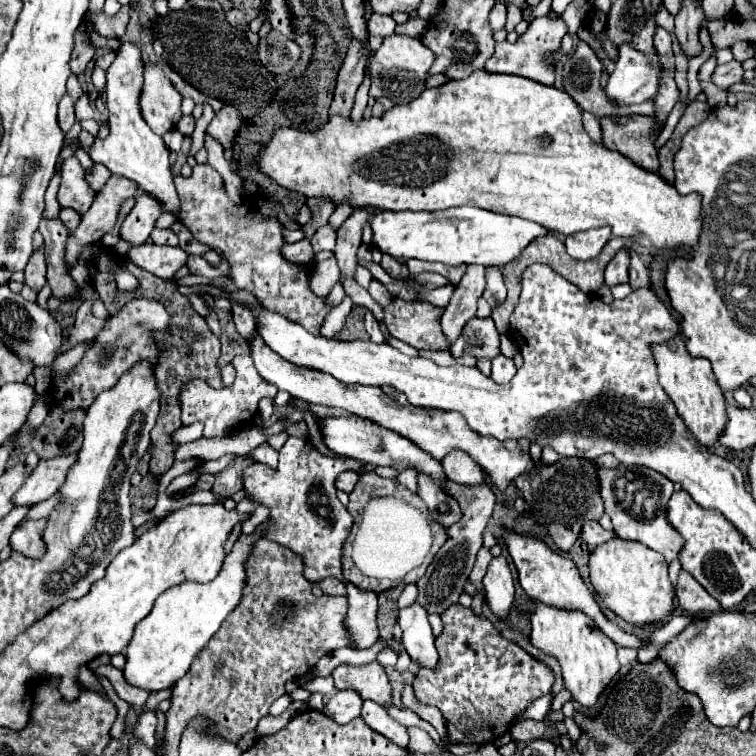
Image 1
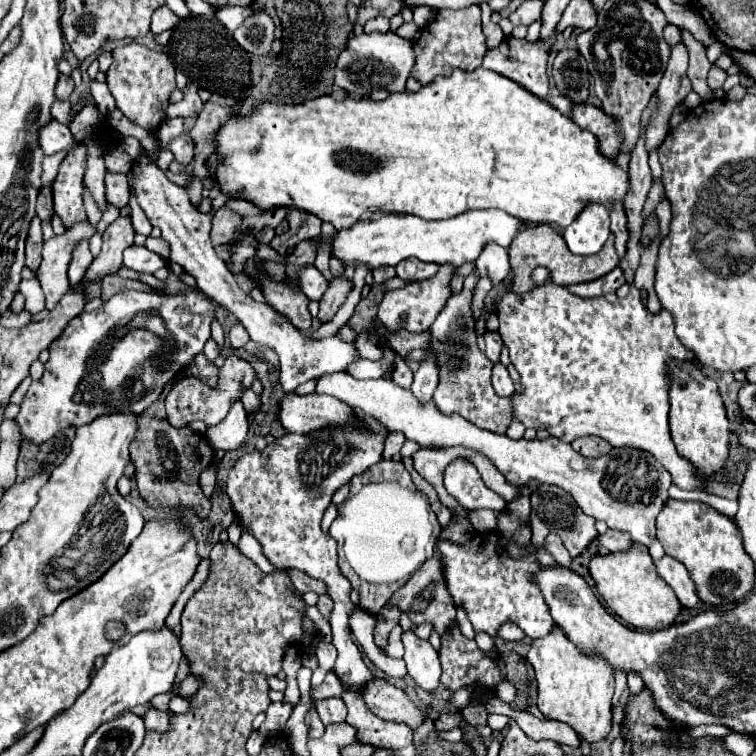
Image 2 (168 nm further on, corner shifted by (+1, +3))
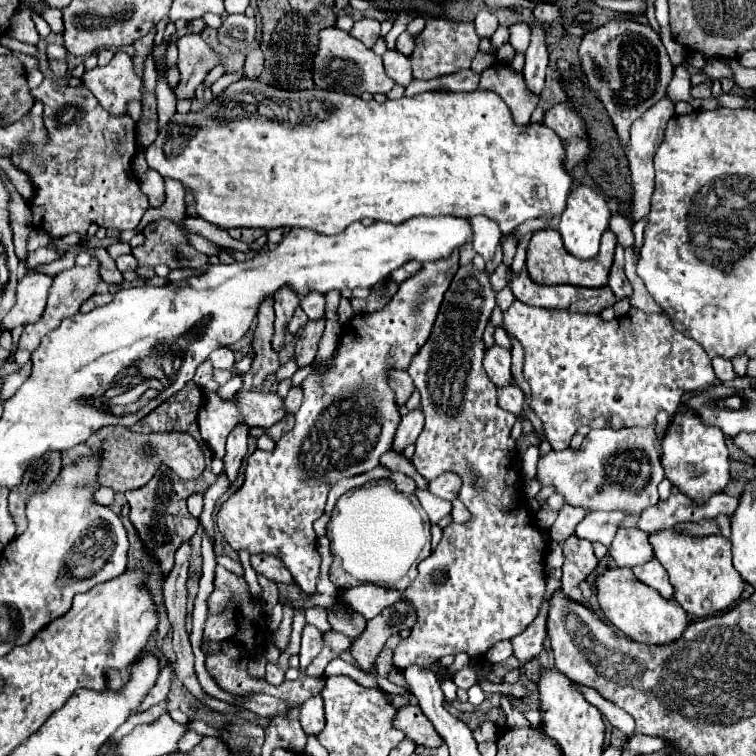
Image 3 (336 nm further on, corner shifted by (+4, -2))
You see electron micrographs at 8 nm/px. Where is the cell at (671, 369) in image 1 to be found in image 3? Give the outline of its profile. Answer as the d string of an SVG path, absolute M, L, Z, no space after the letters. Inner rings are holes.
M680 408L672 416L672 422L662 438L662 466L666 478L680 488L682 494L690 496L696 502L704 502L708 496L722 492L730 480L728 448L726 438L720 428L706 426L702 418L692 408Z

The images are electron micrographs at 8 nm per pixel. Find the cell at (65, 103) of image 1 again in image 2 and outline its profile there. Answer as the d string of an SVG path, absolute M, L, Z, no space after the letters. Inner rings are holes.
M59 75L59 83L55 85L55 95L59 97L59 99L63 99L63 101L67 101L69 99L69 95L71 95L71 91L73 91L73 79L71 77L67 77L67 75Z

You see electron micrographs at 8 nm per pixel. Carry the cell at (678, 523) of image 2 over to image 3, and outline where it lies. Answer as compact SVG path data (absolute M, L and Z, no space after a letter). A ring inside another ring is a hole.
M674 526L650 534L654 556L662 562L670 574L676 602L694 618L708 618L728 610L740 598L744 580L732 564L732 544L722 534L710 536L688 536L678 532Z

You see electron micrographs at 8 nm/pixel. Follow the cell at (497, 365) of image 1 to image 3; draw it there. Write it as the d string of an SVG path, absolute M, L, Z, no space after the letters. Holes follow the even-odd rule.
M502 386L502 388L498 388L498 404L500 404L500 408L518 416L522 412L524 392L516 386Z

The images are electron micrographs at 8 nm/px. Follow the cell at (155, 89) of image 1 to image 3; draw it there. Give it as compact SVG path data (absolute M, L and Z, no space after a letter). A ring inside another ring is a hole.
M118 50L108 66L86 70L84 84L98 102L114 116L124 116L128 102L144 98L144 78L136 74L134 60L126 52Z

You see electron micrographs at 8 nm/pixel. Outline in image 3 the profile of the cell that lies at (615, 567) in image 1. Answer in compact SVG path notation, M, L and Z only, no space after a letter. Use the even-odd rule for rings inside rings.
M608 568L604 570L604 574L596 576L594 584L598 604L604 616L630 640L644 644L670 644L684 632L690 622L688 614L684 612L684 608L680 608L680 604L662 598L654 588L642 584L634 576L632 568Z

